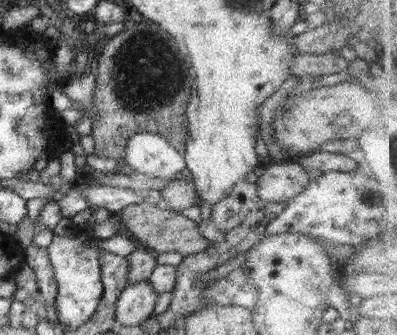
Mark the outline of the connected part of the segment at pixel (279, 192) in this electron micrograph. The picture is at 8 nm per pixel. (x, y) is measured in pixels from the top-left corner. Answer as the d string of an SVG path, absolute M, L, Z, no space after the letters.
M282 160L267 167L257 178L257 197L266 203L287 202L301 193L309 182L309 175L301 164Z

